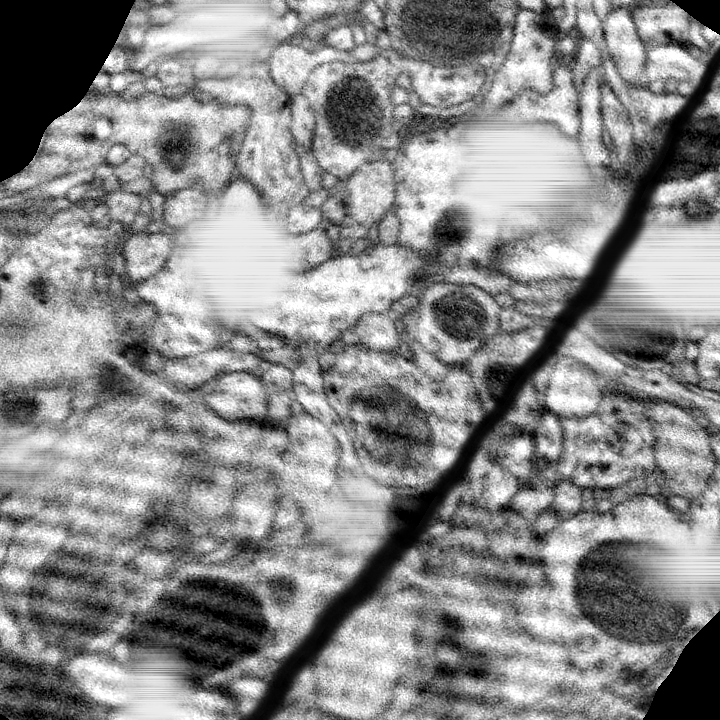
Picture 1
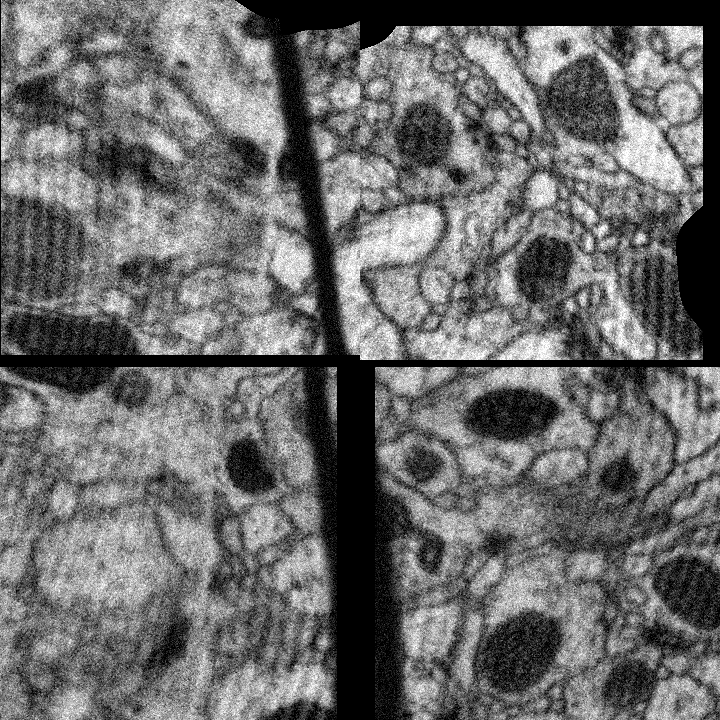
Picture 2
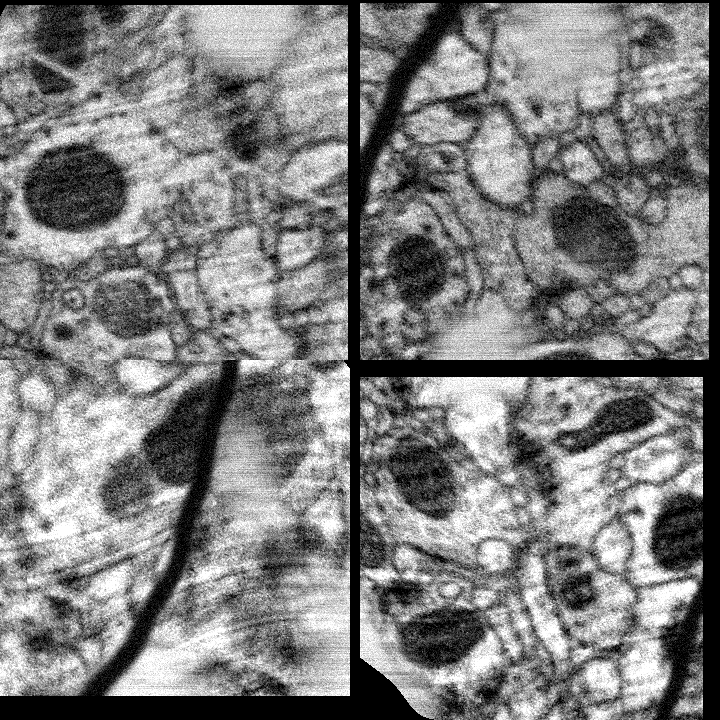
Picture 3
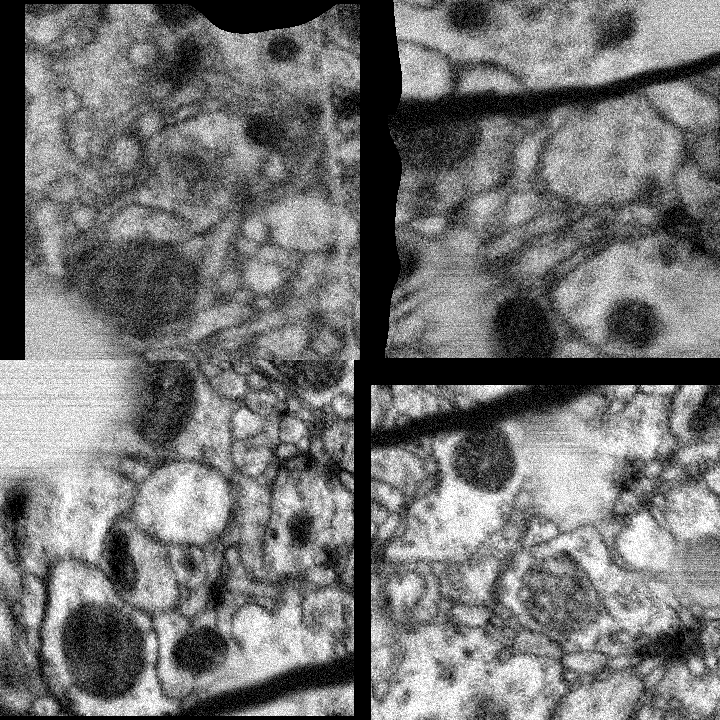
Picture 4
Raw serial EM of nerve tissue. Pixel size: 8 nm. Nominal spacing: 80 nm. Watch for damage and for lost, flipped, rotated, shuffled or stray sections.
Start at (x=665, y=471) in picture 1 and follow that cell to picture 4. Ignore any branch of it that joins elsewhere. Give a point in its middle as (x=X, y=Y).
(x=602, y=707)

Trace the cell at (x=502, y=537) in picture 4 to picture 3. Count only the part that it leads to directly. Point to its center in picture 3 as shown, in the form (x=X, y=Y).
(x=178, y=265)

